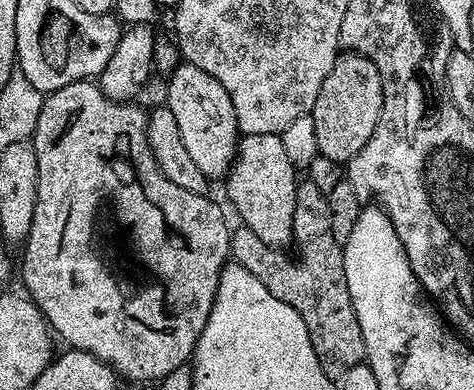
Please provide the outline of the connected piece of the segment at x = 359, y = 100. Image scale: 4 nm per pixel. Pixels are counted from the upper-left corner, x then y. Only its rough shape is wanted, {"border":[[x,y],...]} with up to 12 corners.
{"border":[[336,58],[313,117],[318,154],[345,165],[384,106],[380,70]]}

